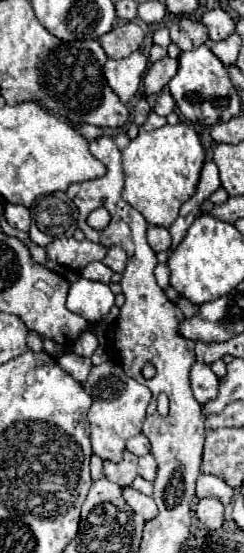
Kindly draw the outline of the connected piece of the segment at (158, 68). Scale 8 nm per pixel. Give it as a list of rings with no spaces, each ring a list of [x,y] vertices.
[[[162,58],[158,62],[154,62],[146,74],[144,74],[144,80],[142,80],[142,86],[144,86],[144,94],[150,96],[150,94],[158,94],[162,92],[162,88],[170,82],[170,78],[176,74],[178,70],[178,62],[172,60],[172,58]]]

